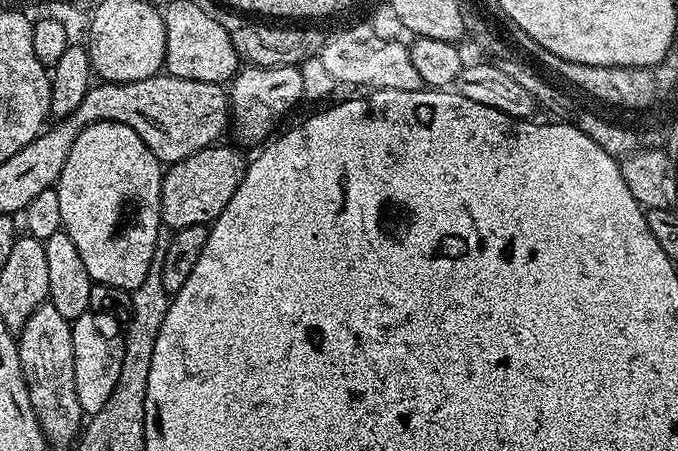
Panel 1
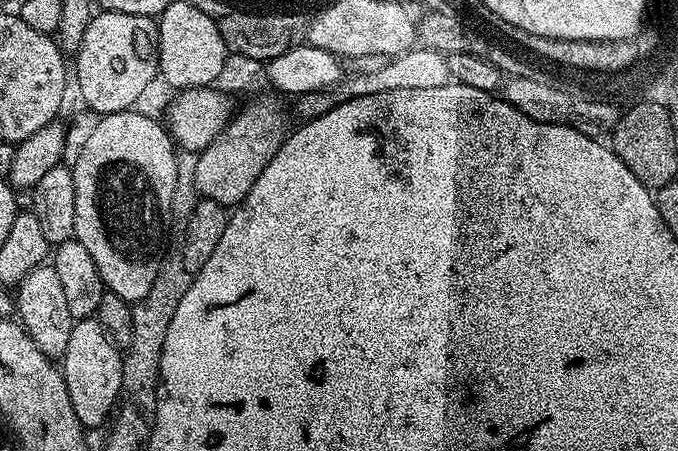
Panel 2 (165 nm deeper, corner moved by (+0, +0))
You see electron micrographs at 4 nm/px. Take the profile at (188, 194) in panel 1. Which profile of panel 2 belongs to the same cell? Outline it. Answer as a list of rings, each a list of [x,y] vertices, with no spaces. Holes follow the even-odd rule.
[[[252,100],[244,109],[237,111],[229,122],[206,146],[197,158],[194,173],[199,195],[225,206],[238,206],[250,194],[250,186],[258,182],[258,174],[266,170],[270,158],[278,154],[284,144],[284,112],[272,100]]]

